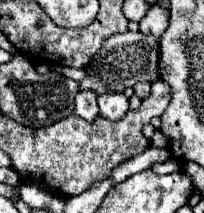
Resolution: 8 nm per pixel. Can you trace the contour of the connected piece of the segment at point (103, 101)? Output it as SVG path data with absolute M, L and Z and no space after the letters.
M122 93L100 95L98 97L98 107L100 107L100 115L104 115L104 119L116 121L116 119L120 119L120 117L126 115L126 111L128 111L128 99Z

